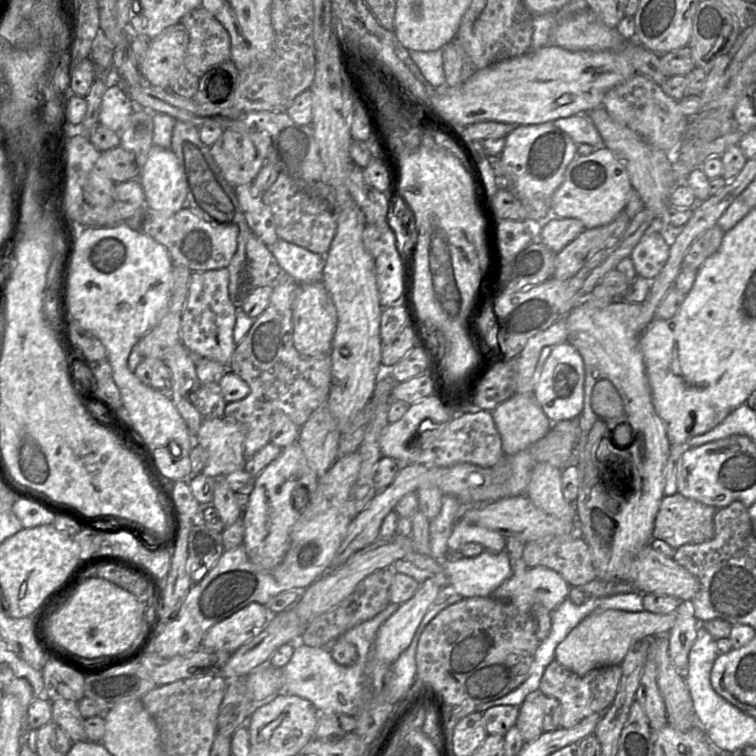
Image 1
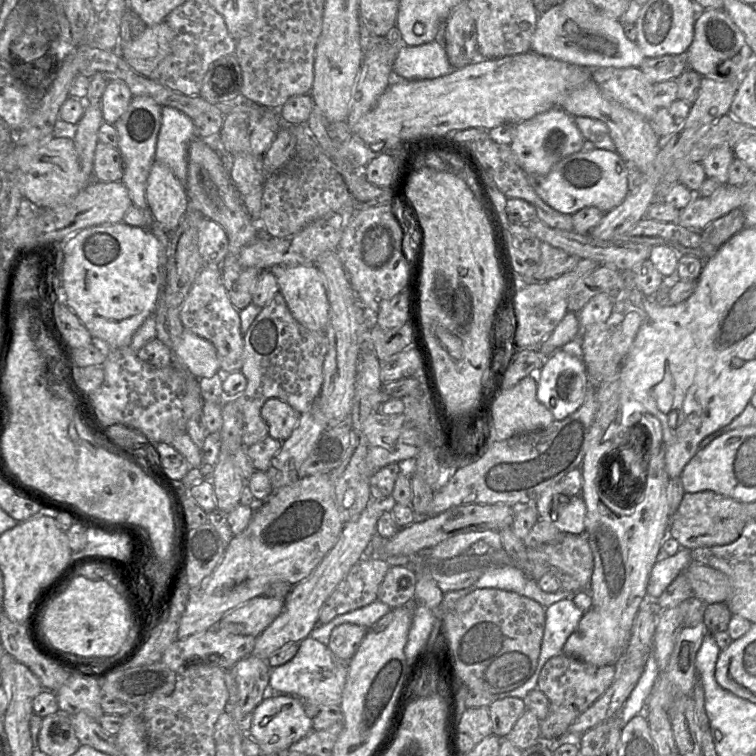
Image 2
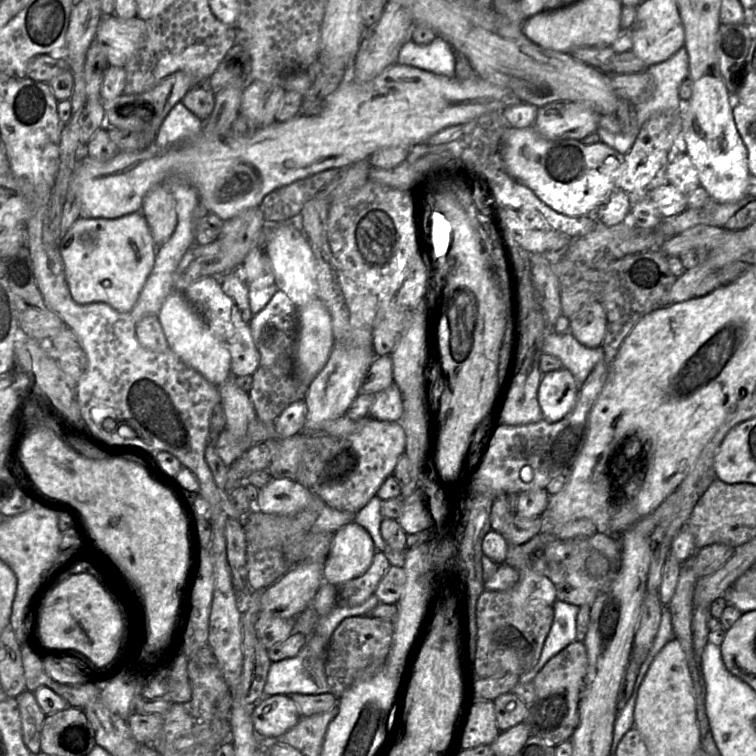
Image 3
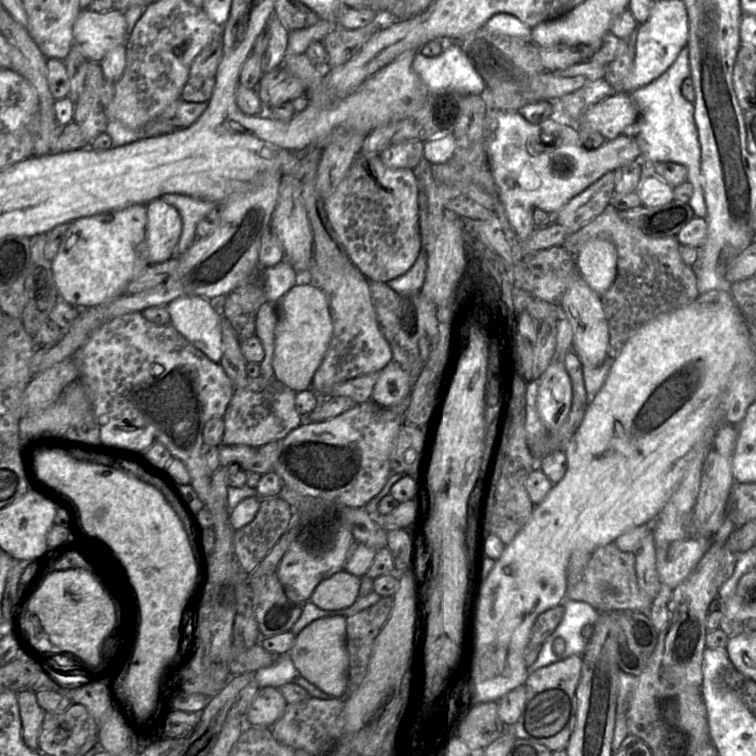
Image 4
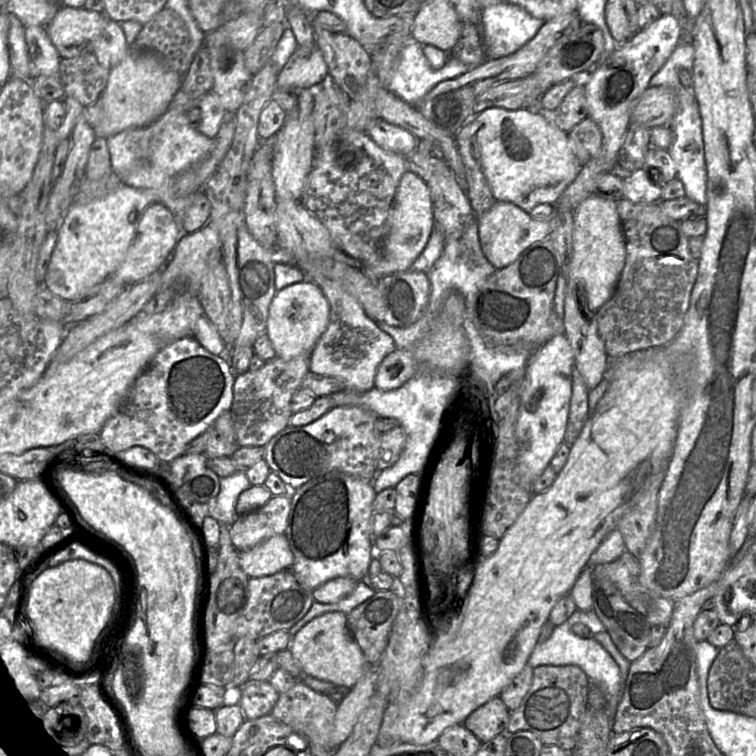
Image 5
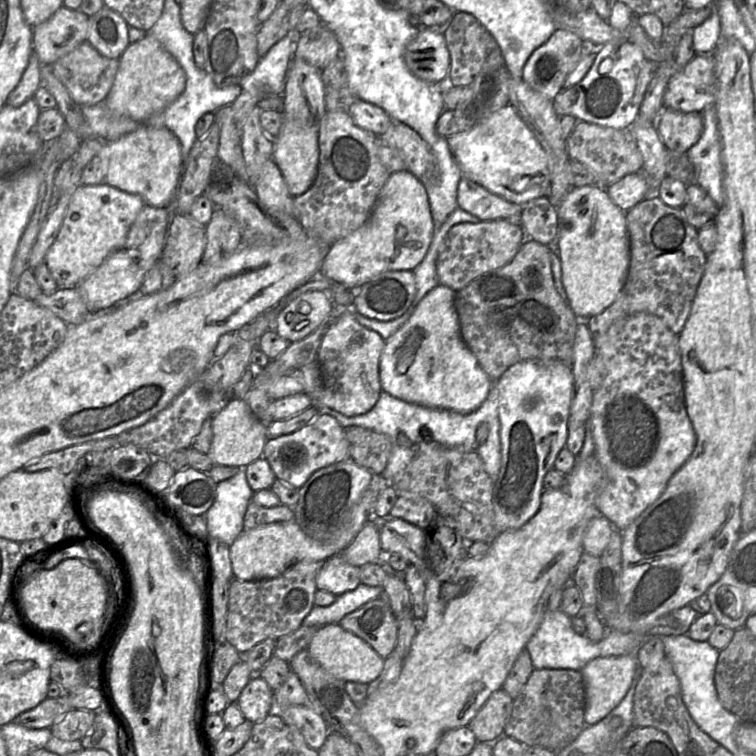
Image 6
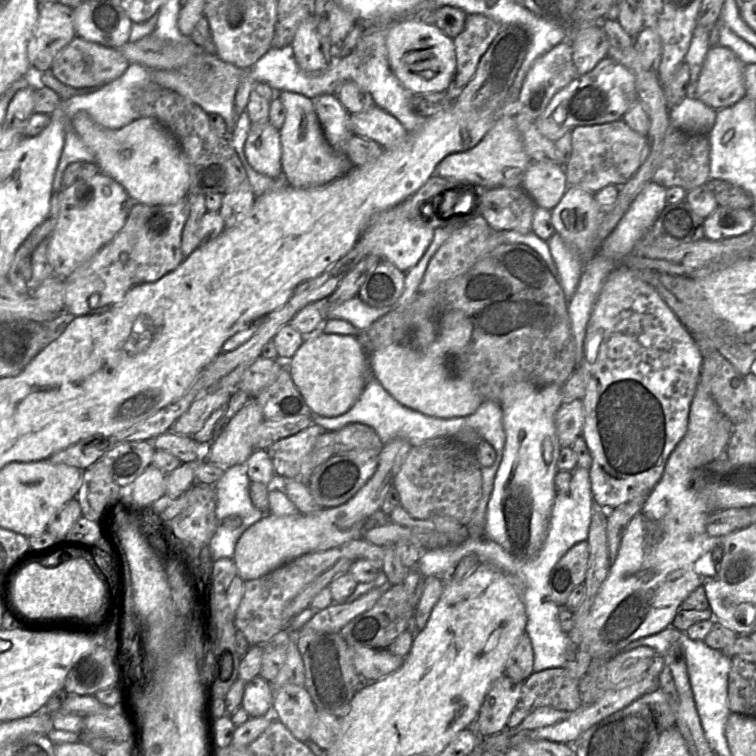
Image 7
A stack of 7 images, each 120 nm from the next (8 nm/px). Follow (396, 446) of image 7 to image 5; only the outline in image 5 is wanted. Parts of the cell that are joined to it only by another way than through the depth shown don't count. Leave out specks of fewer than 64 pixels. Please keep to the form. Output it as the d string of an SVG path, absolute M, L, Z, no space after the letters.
M285 534L272 536L250 550L239 552L240 567L249 578L291 569L293 562L294 556Z

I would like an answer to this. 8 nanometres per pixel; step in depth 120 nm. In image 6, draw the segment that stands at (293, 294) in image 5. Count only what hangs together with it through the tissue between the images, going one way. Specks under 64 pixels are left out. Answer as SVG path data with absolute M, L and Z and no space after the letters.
M309 291L292 299L278 314L273 329L290 343L313 332L332 312L328 292Z

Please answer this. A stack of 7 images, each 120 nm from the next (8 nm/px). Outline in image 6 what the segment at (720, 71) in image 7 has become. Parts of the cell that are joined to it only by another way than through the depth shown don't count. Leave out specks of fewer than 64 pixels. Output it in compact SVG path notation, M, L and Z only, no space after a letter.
M696 54L668 82L663 107L684 113L701 113L716 100L715 60L713 54Z

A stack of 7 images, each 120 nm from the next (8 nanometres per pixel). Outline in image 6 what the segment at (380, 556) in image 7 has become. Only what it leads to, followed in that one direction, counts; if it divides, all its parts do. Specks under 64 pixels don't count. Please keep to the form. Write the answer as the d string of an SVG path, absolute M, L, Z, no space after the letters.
M299 561L291 565L283 574L275 578L262 580L242 581L233 579L230 583L227 624L225 639L232 644L238 652L245 654L256 644L266 640L278 640L298 629L314 607L314 595L318 590L316 576L324 561Z

